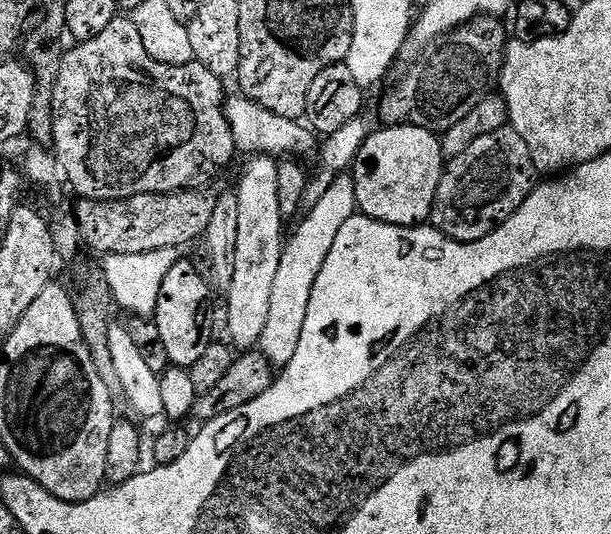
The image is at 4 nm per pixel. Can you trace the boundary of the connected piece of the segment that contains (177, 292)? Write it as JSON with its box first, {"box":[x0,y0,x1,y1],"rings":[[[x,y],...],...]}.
{"box":[153,259,212,371],"rings":[[[179,259],[164,275],[164,283],[160,287],[160,299],[156,299],[156,311],[153,320],[160,327],[160,340],[164,343],[164,351],[168,353],[171,366],[189,371],[208,351],[211,342],[204,339],[206,316],[210,313],[210,289],[212,285],[198,274],[192,262]]]}

